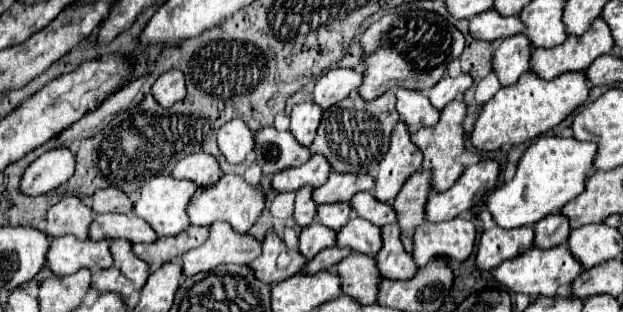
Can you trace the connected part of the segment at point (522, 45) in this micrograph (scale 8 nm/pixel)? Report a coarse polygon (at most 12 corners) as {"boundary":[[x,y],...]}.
{"boundary":[[524,34],[504,38],[494,52],[502,86],[530,70],[532,46]]}

